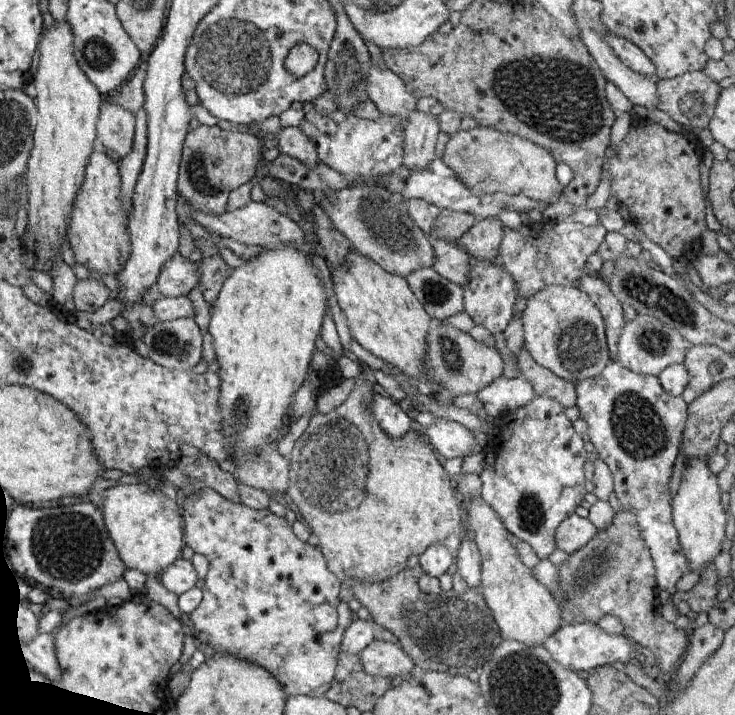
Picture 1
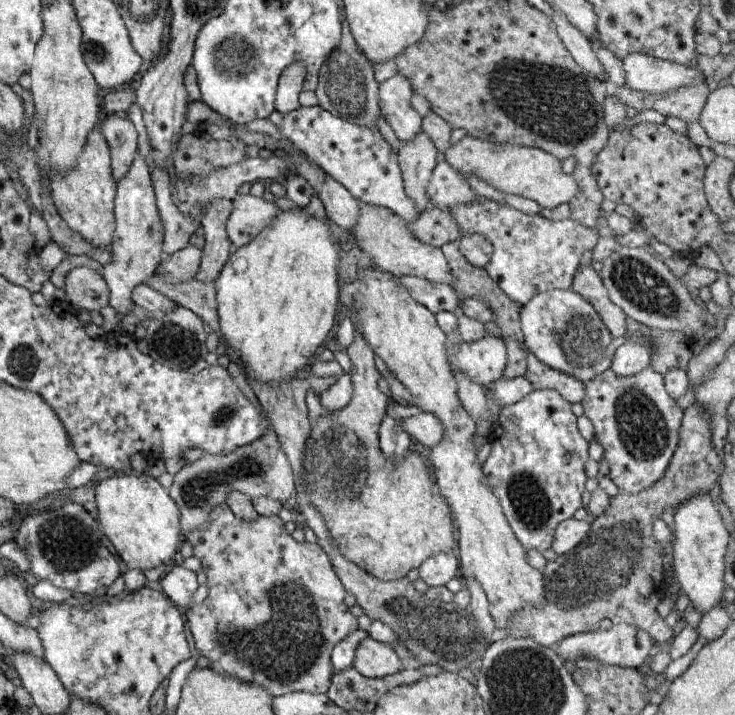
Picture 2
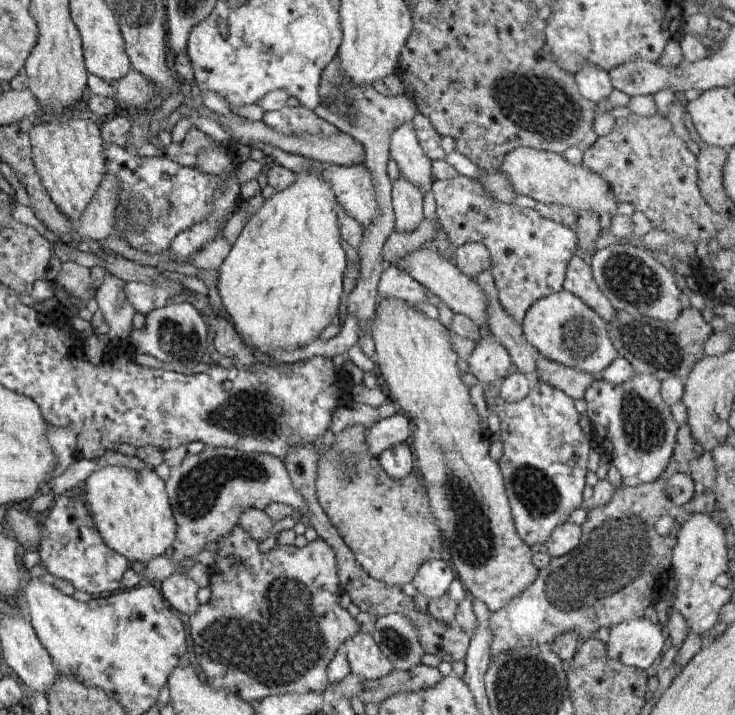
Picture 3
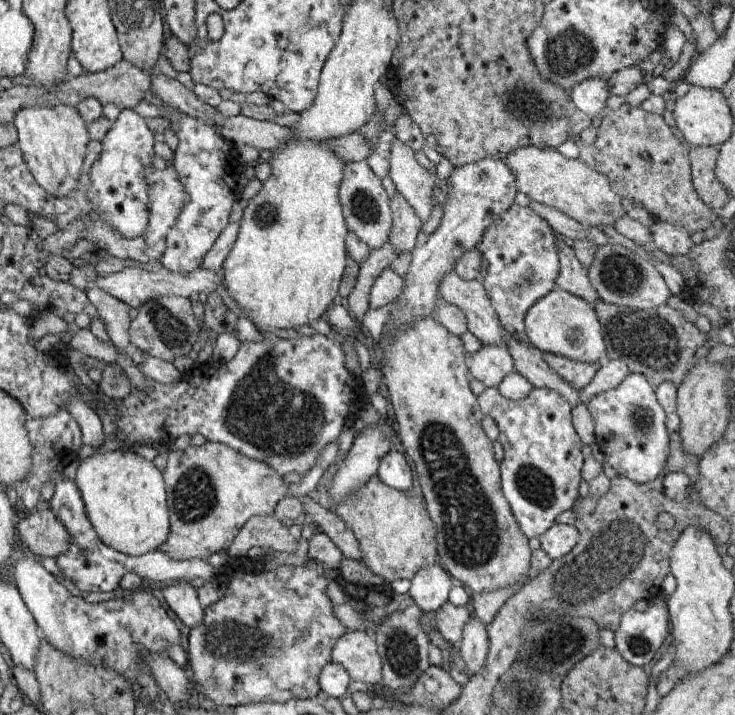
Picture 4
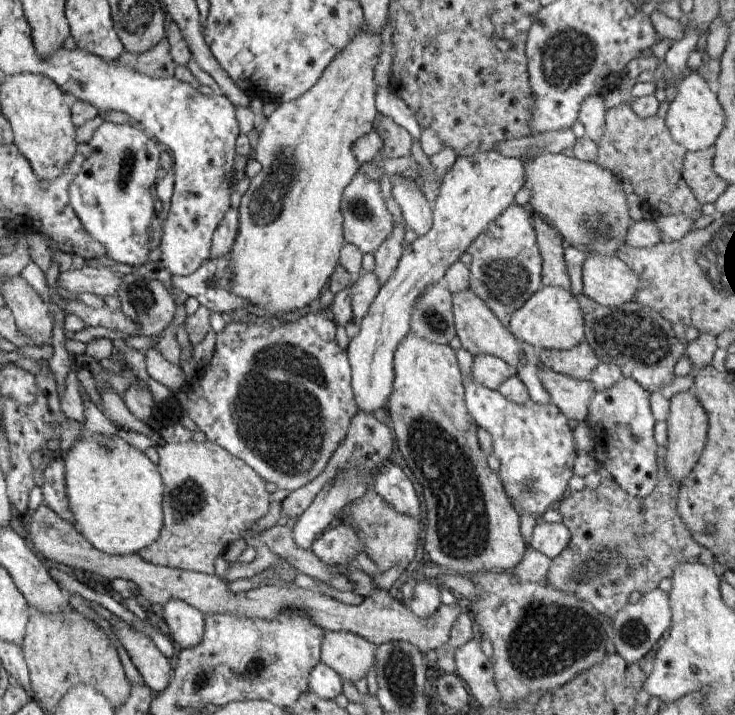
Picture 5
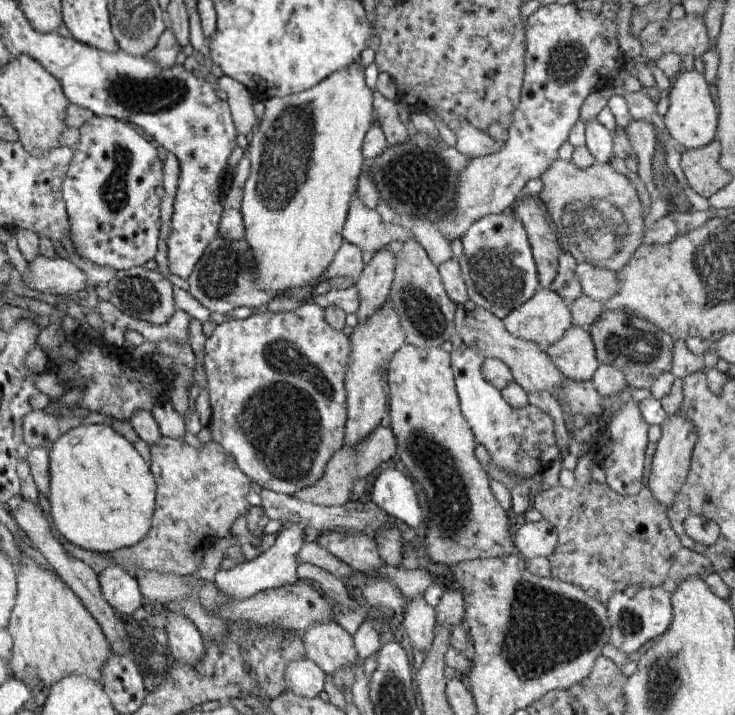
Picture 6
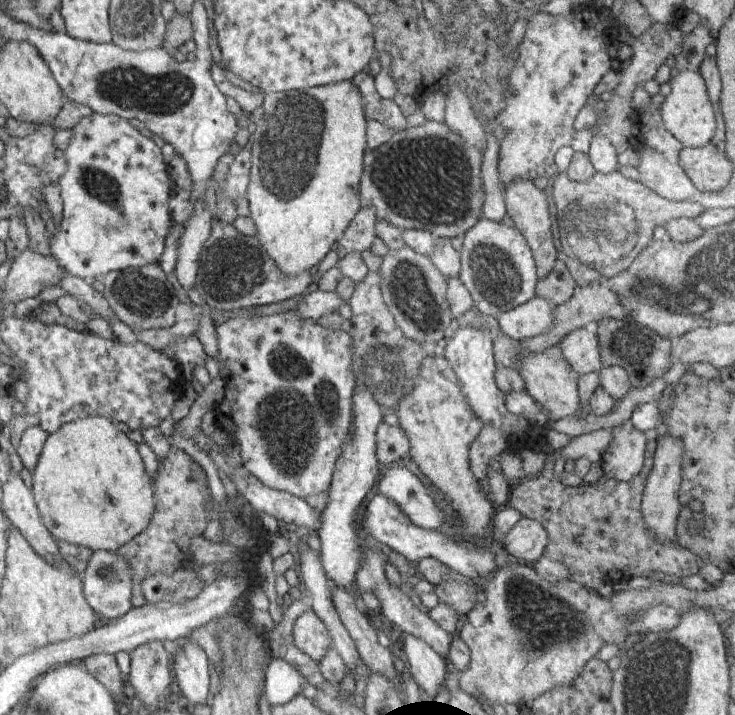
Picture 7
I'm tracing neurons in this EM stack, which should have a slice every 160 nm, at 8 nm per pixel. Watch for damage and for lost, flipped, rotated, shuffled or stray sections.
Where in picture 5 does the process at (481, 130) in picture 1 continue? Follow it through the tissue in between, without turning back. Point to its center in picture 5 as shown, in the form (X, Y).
(583, 200)

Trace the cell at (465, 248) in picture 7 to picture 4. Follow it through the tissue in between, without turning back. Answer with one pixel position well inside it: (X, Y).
(522, 251)

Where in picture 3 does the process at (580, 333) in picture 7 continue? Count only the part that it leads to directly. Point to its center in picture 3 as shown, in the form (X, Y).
(575, 383)

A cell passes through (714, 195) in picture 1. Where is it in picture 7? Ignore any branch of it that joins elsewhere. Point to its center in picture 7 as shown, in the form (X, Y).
(708, 168)

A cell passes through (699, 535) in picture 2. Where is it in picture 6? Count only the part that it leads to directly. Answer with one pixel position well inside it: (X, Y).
(692, 679)

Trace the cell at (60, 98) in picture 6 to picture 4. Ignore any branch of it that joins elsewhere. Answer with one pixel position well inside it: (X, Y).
(54, 140)

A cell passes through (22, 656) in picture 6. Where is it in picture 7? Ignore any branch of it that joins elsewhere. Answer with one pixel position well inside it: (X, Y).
(42, 604)

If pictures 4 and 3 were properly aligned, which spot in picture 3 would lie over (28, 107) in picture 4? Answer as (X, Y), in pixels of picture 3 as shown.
(28, 107)

